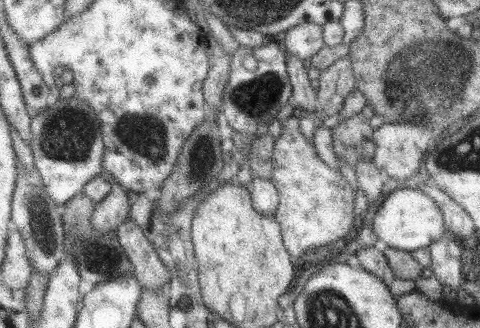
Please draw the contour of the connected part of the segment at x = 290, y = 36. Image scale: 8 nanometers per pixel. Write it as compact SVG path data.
M310 22L297 23L285 31L284 46L299 60L316 55L324 49L321 26Z

